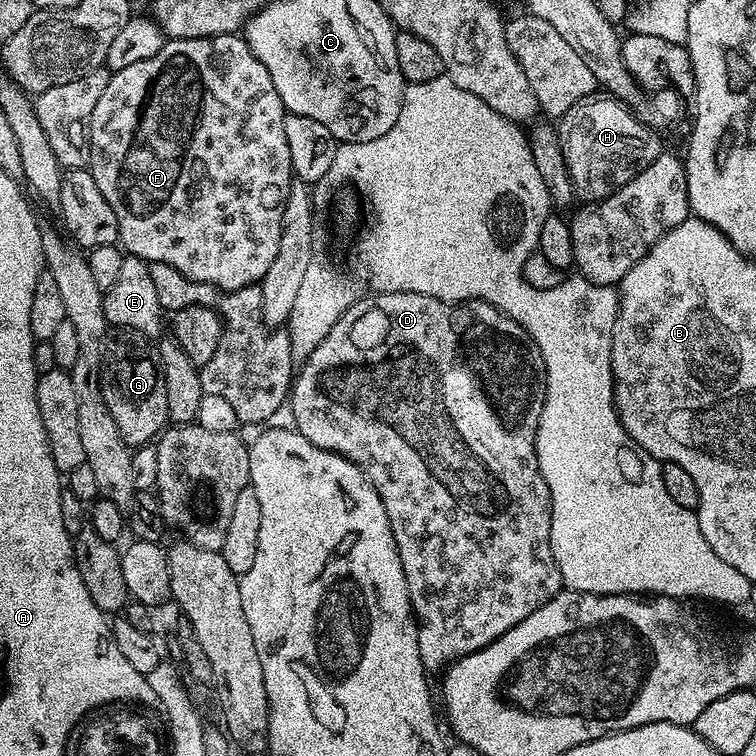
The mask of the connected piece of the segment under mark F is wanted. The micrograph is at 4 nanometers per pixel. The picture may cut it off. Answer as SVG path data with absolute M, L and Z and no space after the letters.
M236 34L168 40L162 50L154 54L154 58L146 58L146 62L138 62L134 66L126 66L126 70L112 73L90 118L90 171L94 182L98 182L98 190L102 190L102 198L110 202L110 210L114 210L114 218L118 218L119 243L123 251L139 260L166 262L166 266L174 266L174 270L186 278L194 282L206 282L220 292L237 292L251 284L259 284L278 254L278 238L282 238L282 210L294 179L290 146L286 146L285 115L284 100L278 98L278 90L274 90L270 70L262 66L258 58L254 58L248 43Z

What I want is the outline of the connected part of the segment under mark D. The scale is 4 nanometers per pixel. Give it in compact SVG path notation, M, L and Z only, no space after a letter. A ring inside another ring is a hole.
M378 292L365 295L345 310L342 318L338 318L338 322L334 322L330 334L326 334L326 338L322 338L322 342L318 342L318 346L314 346L314 350L299 365L292 382L290 403L294 414L294 422L296 423L295 431L303 434L310 442L314 442L314 446L318 446L322 450L337 452L342 458L357 464L366 474L368 481L374 486L374 490L378 490L378 498L382 498L382 506L386 506L390 530L394 534L394 542L400 555L402 570L406 574L408 593L412 603L412 615L416 618L416 629L418 630L418 654L422 658L425 669L447 669L448 665L455 660L461 660L464 656L469 656L486 646L490 646L495 640L502 638L502 634L506 634L506 630L518 626L518 622L522 622L522 618L530 618L530 614L534 614L534 610L538 610L538 606L548 604L550 598L554 598L564 588L564 579L558 570L558 562L554 562L554 550L550 546L552 499L550 498L550 490L546 486L546 478L542 478L540 473L538 458L536 457L536 435L540 425L542 406L544 405L544 377L542 375L540 352L536 349L536 341L532 339L531 334L521 324L499 312L494 305L486 303L485 300L449 302L438 298L430 298L426 294L414 294L413 292Z

